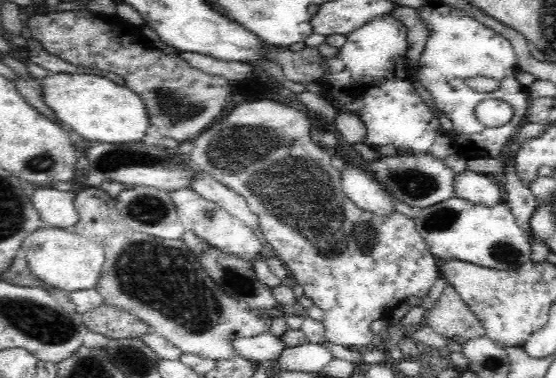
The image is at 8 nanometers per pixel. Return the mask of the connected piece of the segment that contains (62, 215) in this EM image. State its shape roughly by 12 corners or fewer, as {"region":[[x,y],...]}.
{"region":[[30,191],[41,221],[64,230],[77,224],[76,191]]}

